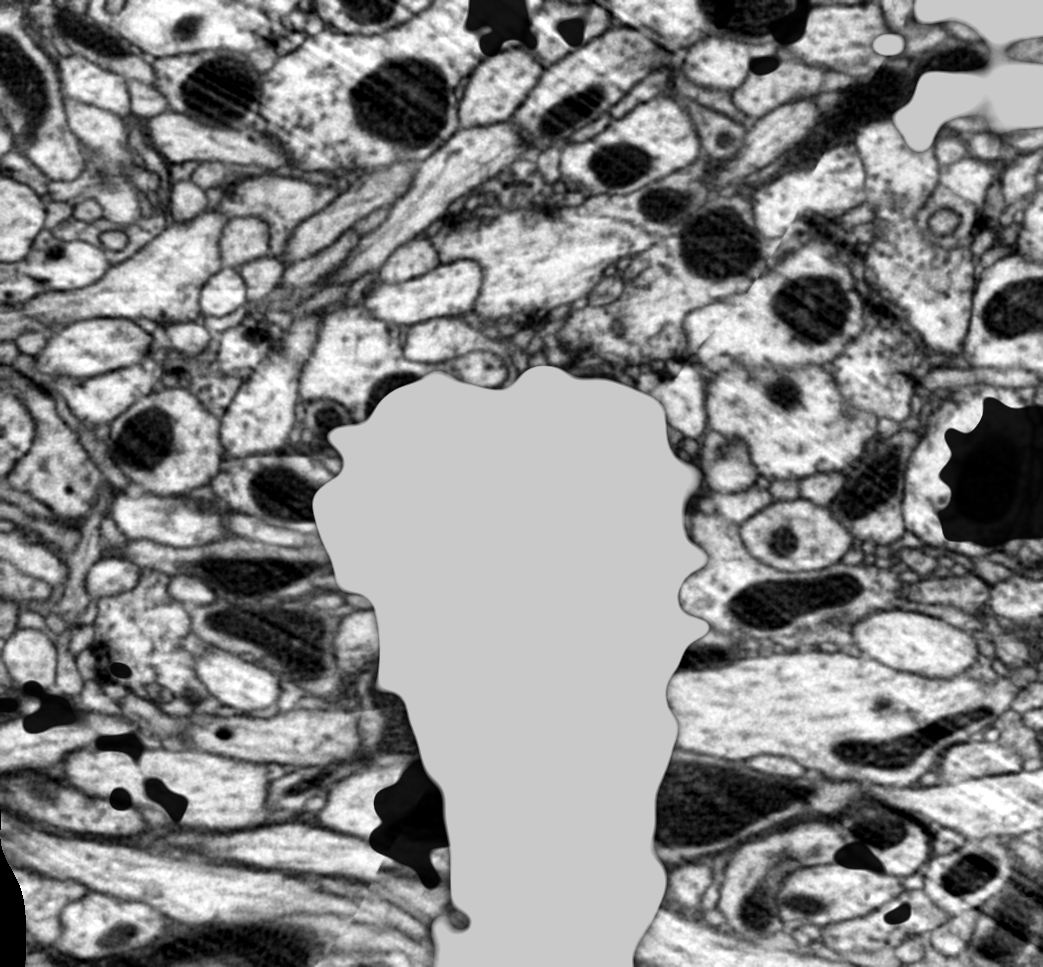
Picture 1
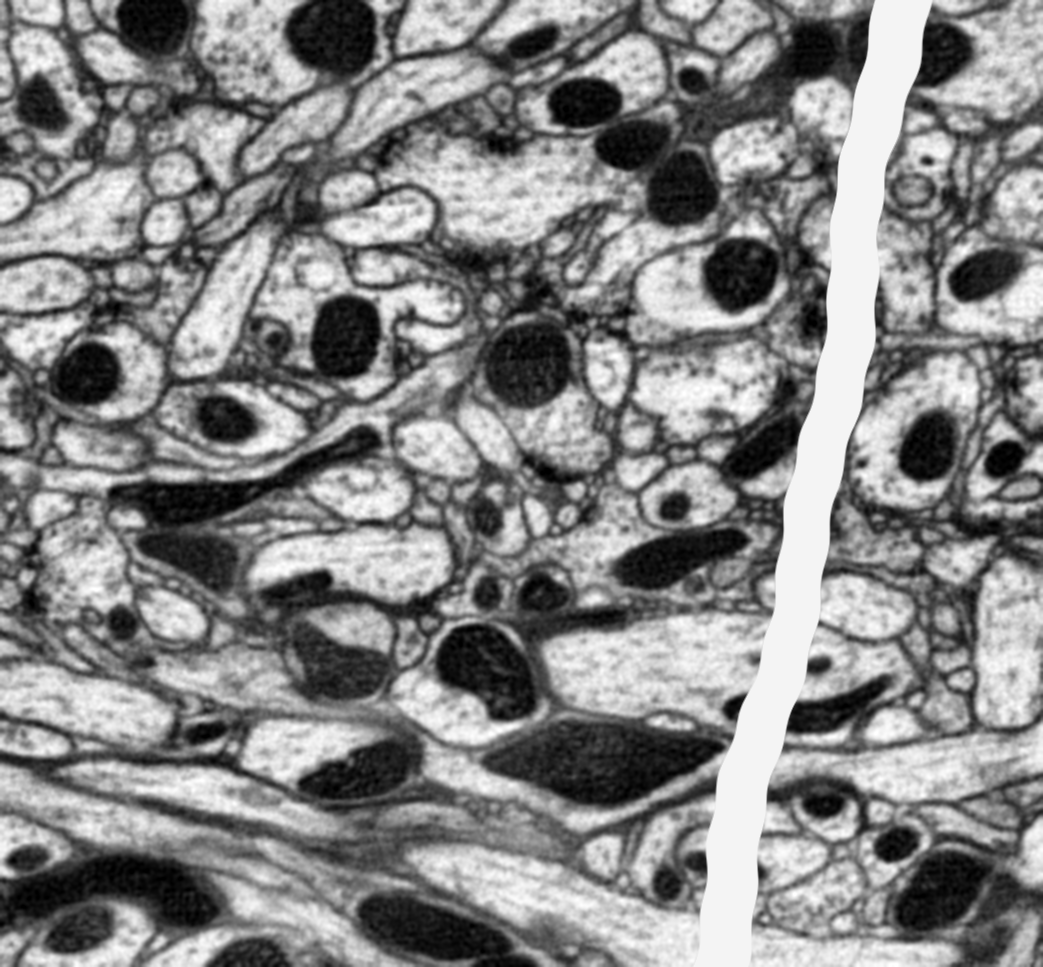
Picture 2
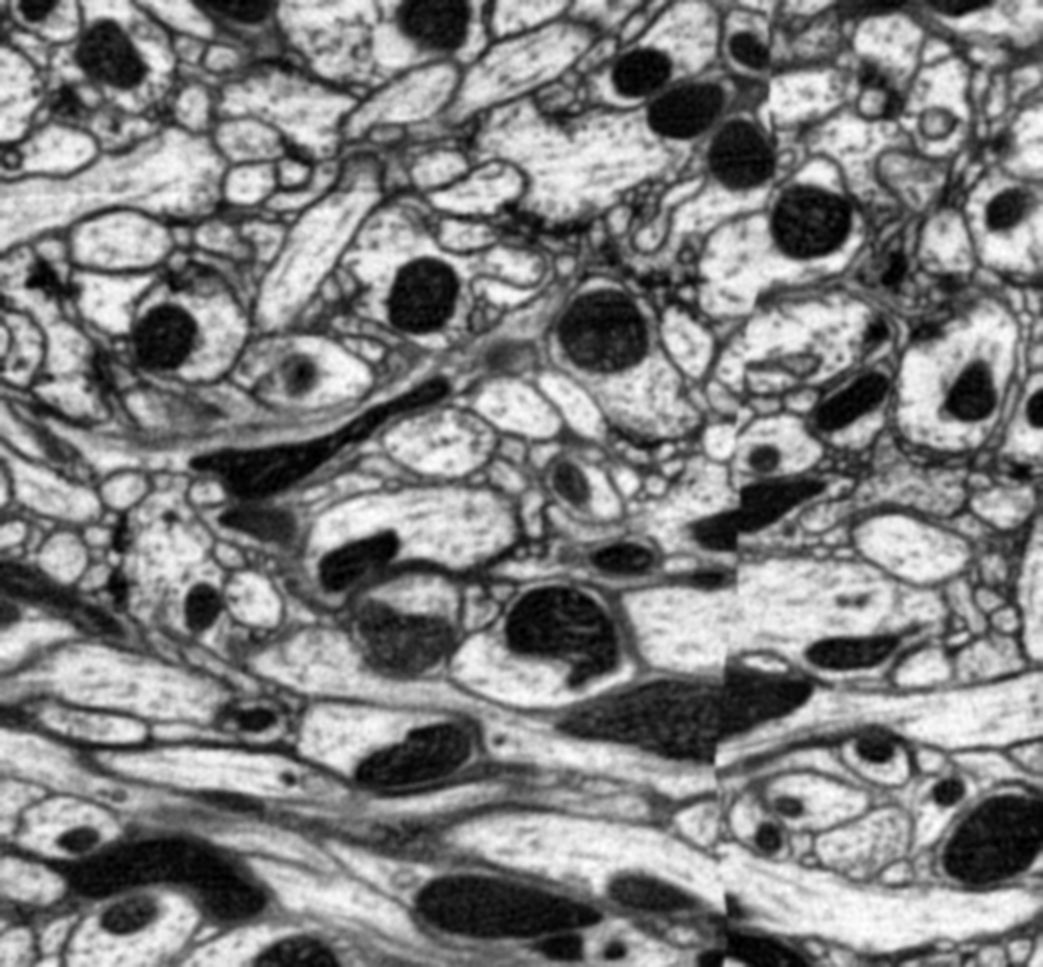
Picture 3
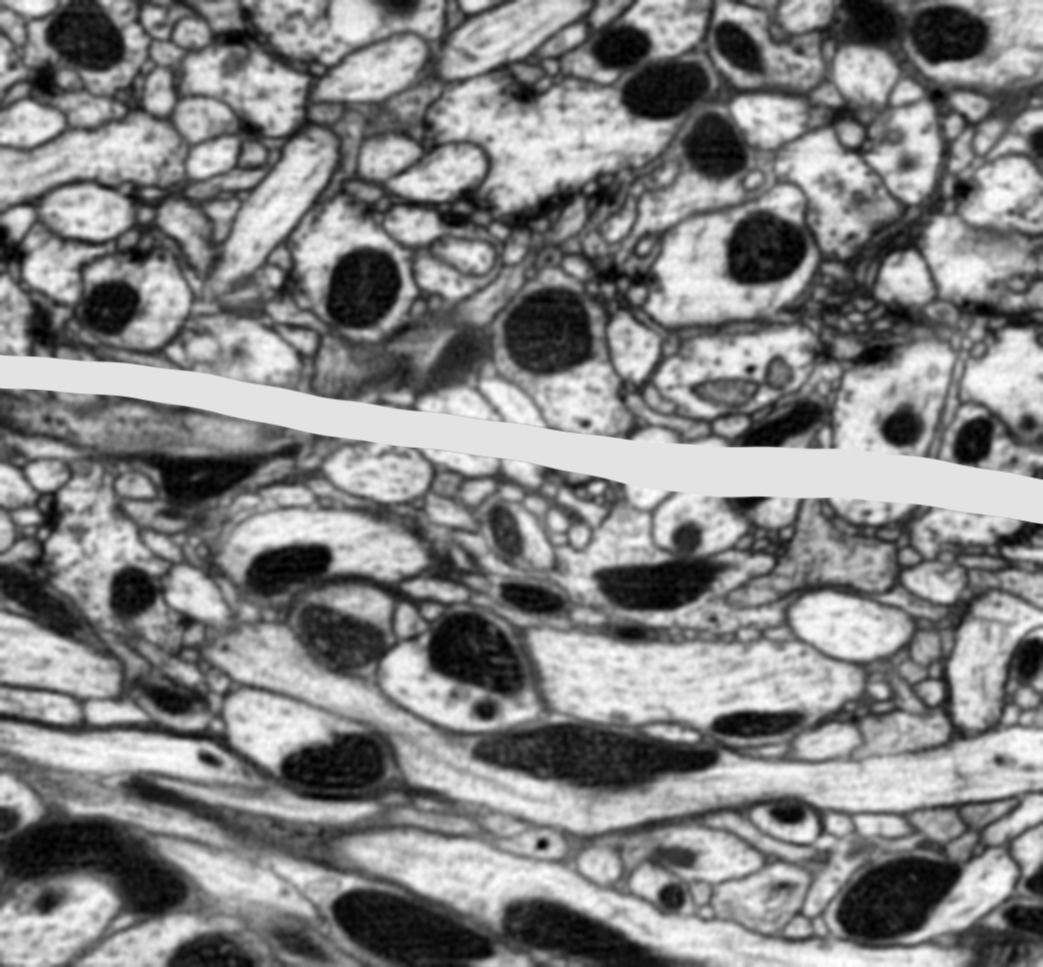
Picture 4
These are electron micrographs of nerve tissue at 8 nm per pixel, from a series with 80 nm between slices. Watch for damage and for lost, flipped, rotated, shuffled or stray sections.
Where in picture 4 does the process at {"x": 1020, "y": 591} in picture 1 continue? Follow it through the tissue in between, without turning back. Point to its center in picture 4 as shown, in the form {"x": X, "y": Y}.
{"x": 939, "y": 582}

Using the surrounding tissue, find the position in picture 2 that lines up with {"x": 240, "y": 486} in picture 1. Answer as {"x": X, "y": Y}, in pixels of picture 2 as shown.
{"x": 183, "y": 414}

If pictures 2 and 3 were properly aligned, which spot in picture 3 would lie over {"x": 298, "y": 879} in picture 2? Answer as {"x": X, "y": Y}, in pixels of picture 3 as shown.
{"x": 358, "y": 872}

